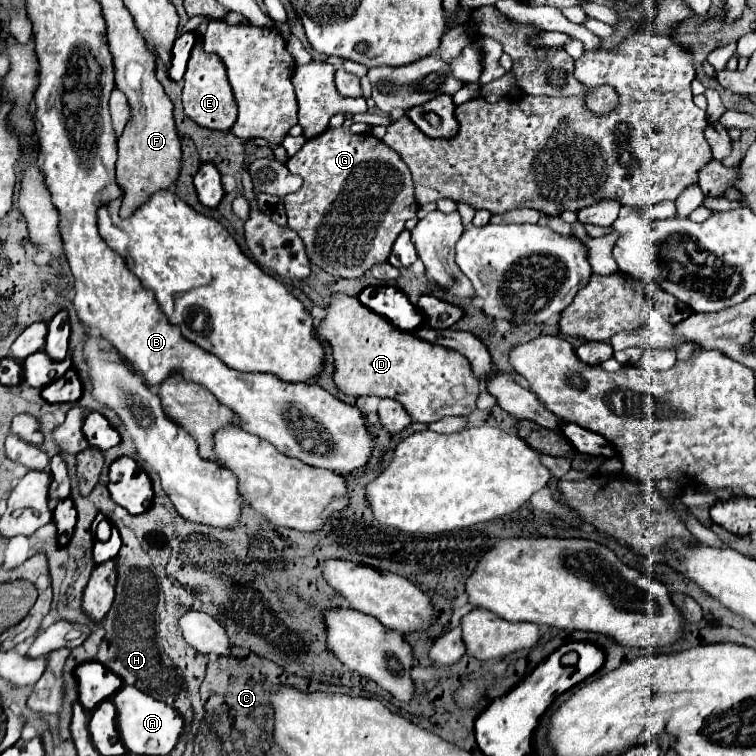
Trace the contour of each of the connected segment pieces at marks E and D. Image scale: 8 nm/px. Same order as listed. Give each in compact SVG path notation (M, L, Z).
M197 45L191 53L183 81L185 81L185 87L183 87L185 113L201 127L229 131L237 119L237 103L235 103L233 91L229 89L229 81L225 77L225 67L221 65L221 59L217 55L205 53L203 47Z
M335 293L325 313L315 333L331 347L335 359L333 383L339 393L395 399L413 421L421 423L433 423L447 415L467 417L475 409L479 381L461 353L415 337L415 333L401 333L401 329L367 309L353 295Z

